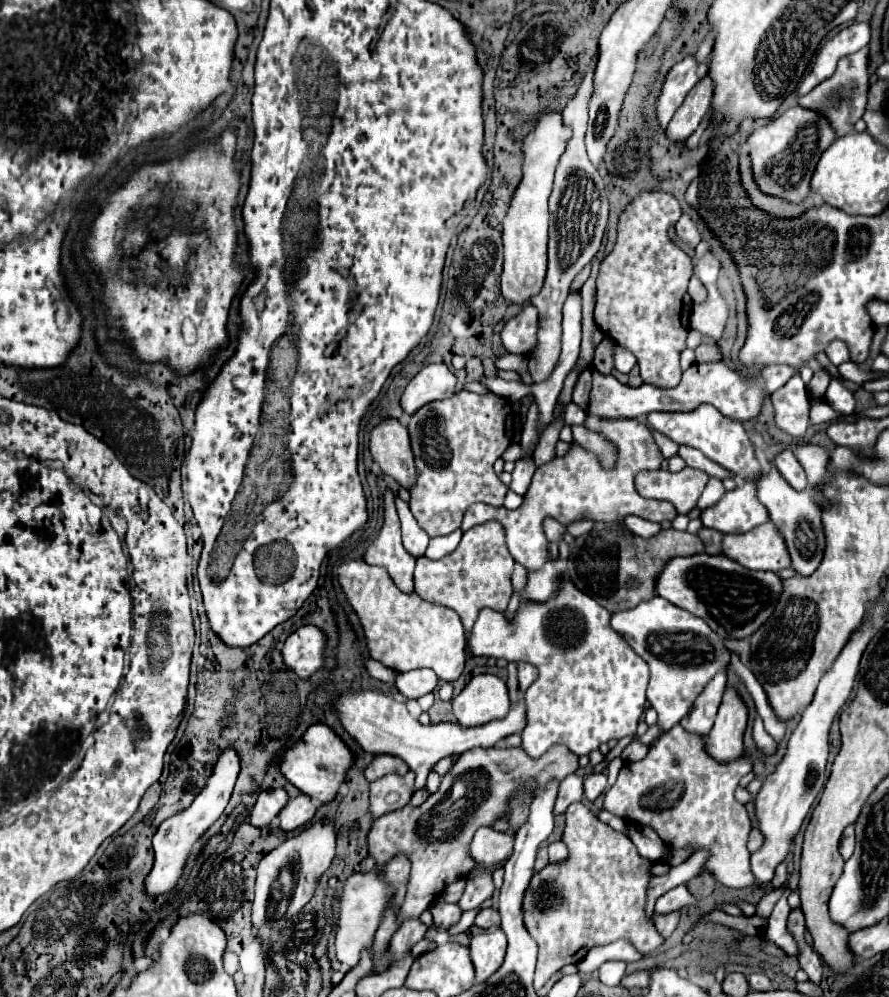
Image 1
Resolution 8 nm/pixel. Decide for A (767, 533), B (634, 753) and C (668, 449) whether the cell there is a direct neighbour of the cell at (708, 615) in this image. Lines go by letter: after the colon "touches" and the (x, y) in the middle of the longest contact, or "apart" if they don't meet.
A: touches (746, 567)
B: apart
C: apart

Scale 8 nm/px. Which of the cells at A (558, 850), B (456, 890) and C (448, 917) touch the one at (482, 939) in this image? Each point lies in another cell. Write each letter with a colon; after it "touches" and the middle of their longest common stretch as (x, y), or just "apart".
A: apart
B: apart
C: apart

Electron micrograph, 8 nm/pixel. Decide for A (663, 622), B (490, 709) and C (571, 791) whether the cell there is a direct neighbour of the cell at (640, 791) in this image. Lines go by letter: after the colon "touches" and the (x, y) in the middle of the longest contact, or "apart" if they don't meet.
A: touches (670, 729)
B: apart
C: apart

